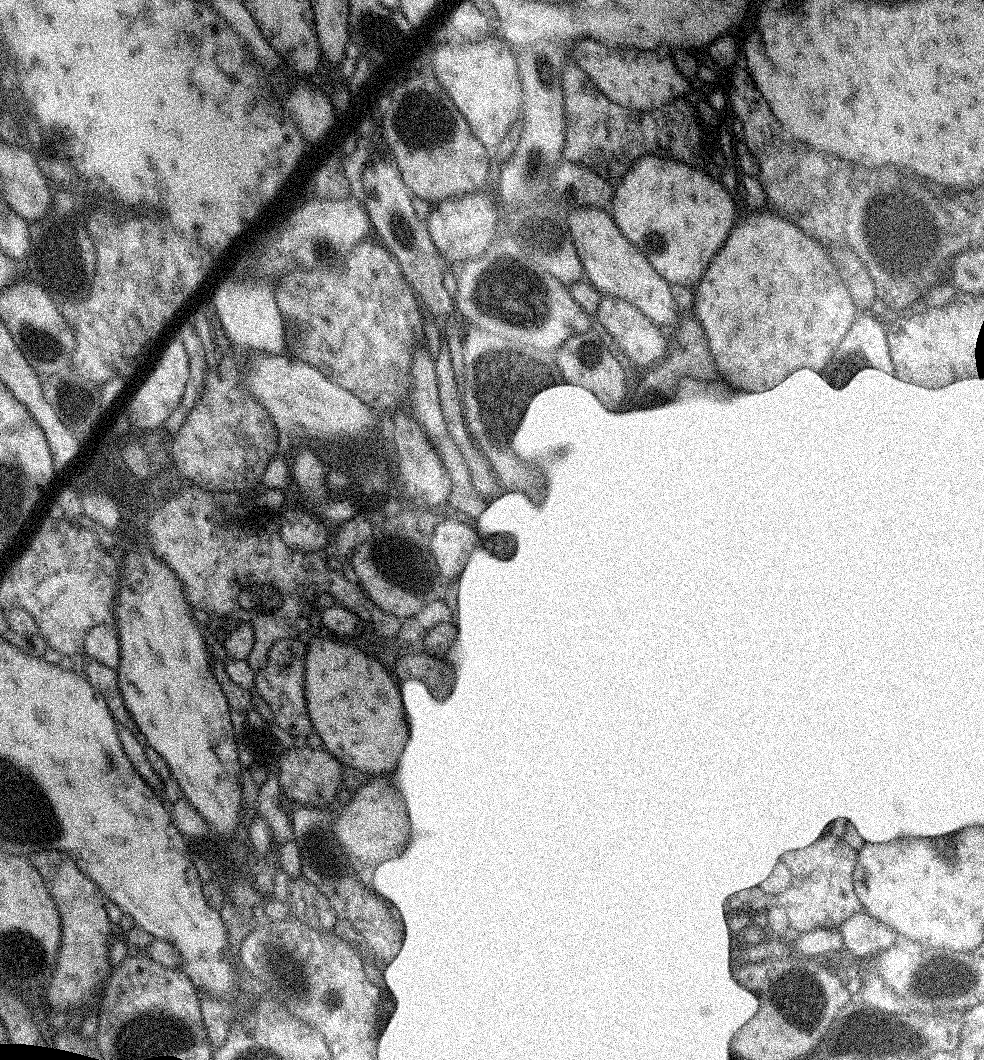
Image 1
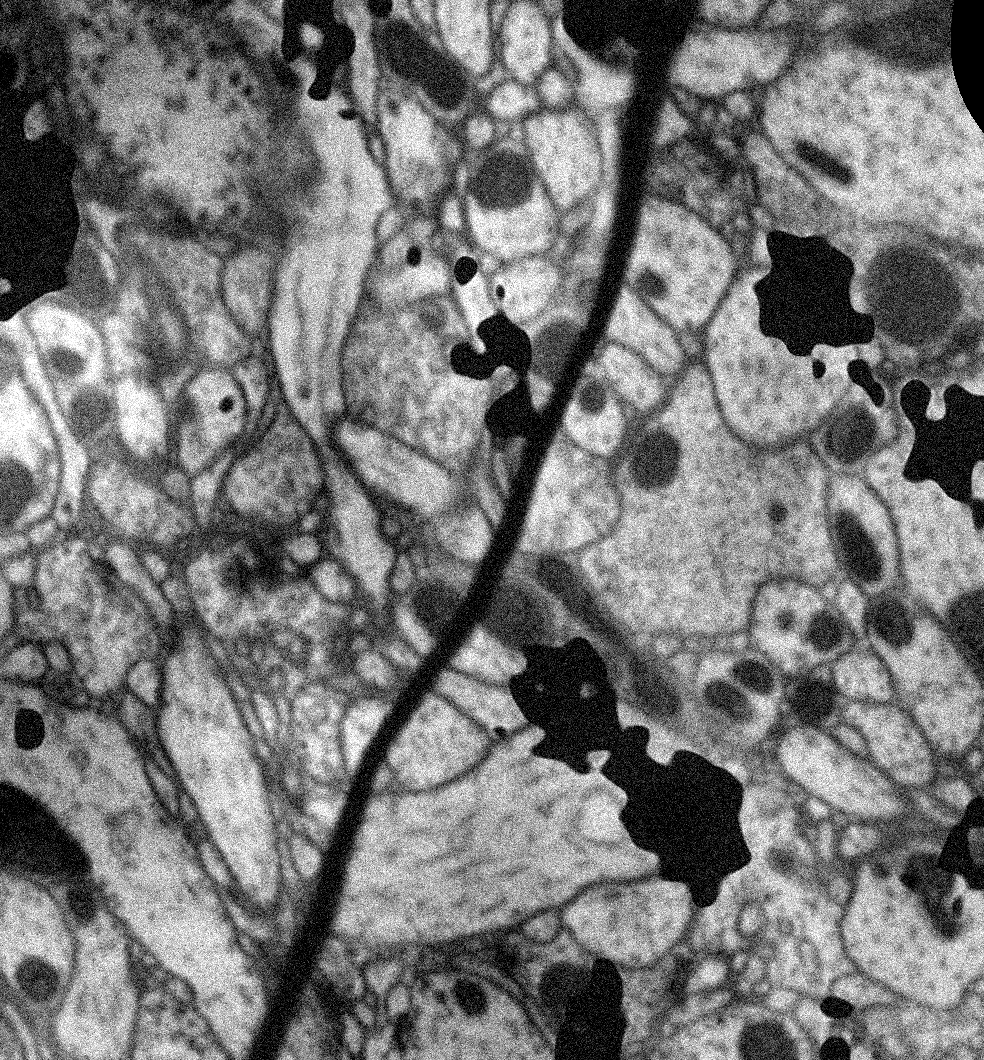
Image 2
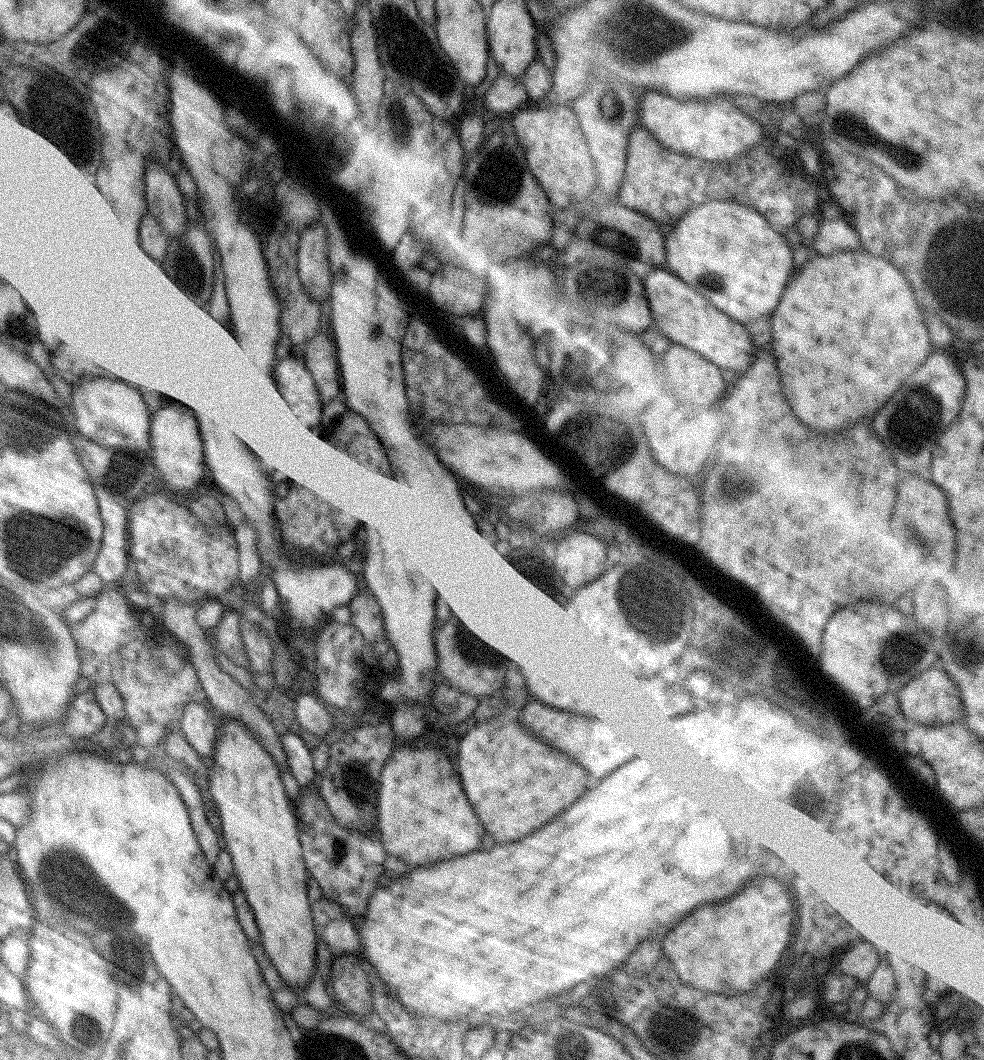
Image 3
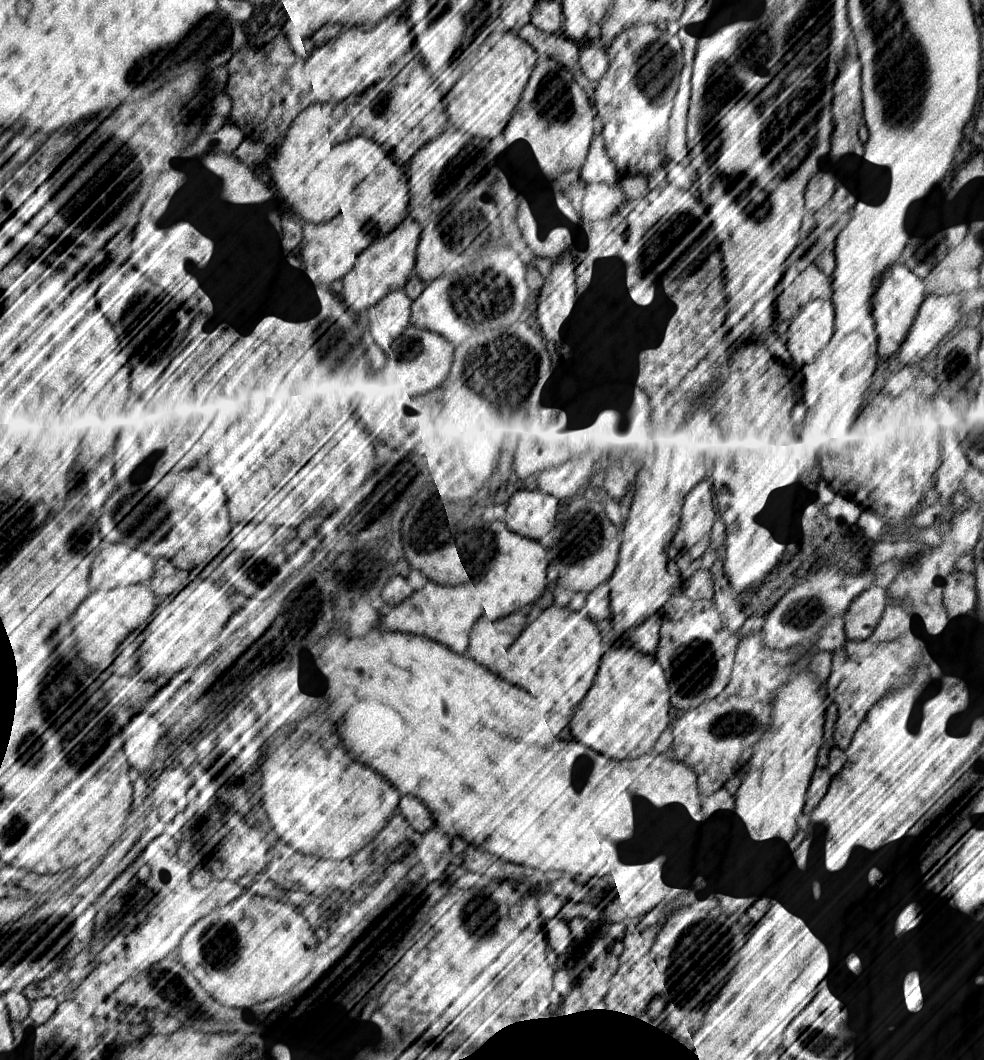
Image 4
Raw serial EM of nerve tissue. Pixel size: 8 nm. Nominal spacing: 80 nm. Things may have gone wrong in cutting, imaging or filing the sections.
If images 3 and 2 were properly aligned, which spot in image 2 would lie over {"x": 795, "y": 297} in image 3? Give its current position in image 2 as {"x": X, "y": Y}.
{"x": 729, "y": 306}

